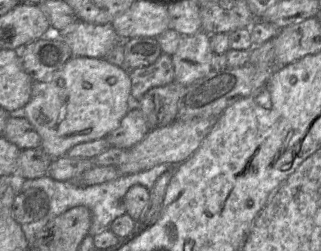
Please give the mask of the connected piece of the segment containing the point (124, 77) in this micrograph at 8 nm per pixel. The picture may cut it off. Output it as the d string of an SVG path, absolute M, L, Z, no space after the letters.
M73 56L45 81L34 81L31 98L20 115L35 127L41 137L40 147L53 160L79 143L105 138L118 128L132 105L127 69L104 58Z

